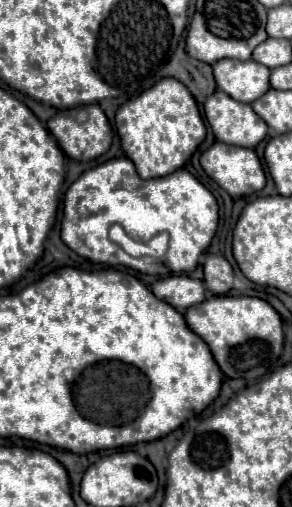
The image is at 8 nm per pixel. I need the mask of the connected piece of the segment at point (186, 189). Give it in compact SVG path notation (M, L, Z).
M128 158L108 160L92 170L86 170L64 194L64 218L60 238L78 256L108 266L128 266L136 272L156 272L156 262L146 258L132 258L120 246L108 240L112 224L120 224L130 238L150 240L160 232L170 236L170 246L160 262L172 272L192 272L198 266L202 252L218 228L216 198L186 170L176 170L162 178L144 180L136 174Z

